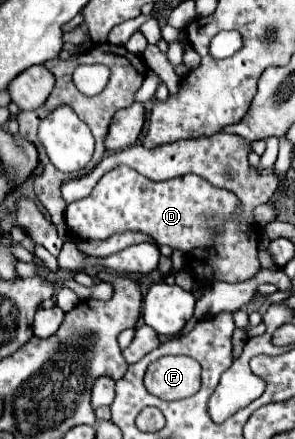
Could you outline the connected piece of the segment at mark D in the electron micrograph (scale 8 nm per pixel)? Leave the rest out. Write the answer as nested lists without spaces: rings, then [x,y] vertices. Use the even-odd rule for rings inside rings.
[[[115,167],[105,173],[85,199],[69,203],[65,209],[65,223],[71,237],[77,241],[103,241],[115,233],[143,231],[159,245],[173,249],[209,249],[229,219],[241,217],[241,203],[237,195],[227,189],[209,185],[197,175],[185,175],[163,183],[153,183],[130,167]]]

